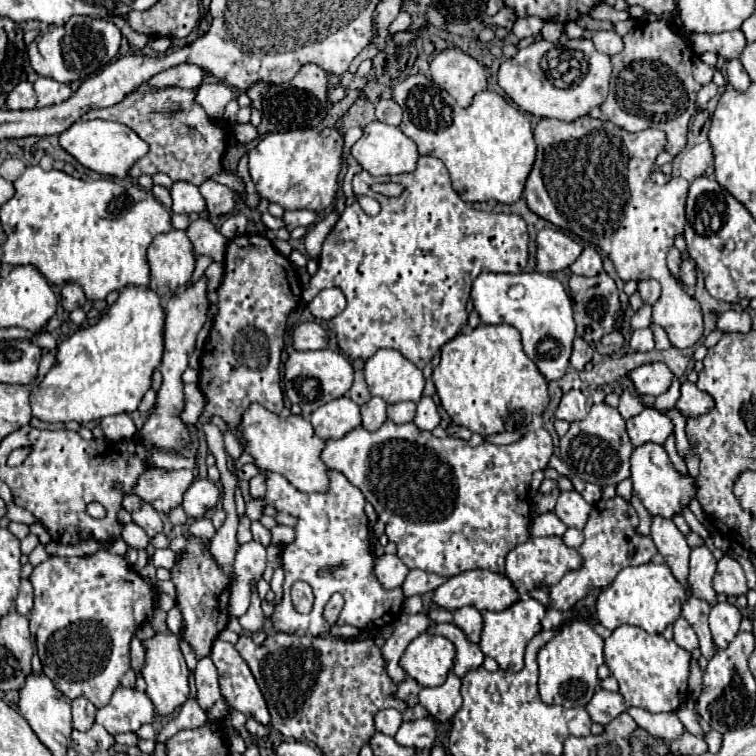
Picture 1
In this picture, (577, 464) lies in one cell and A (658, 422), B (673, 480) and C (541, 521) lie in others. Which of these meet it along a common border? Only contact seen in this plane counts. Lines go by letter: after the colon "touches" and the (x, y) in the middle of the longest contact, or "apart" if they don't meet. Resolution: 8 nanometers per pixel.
A: touches (628, 435)
B: touches (629, 463)
C: apart

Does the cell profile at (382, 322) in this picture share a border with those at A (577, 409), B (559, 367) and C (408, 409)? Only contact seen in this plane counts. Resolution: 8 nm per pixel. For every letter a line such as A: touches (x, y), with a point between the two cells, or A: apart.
A: apart
B: touches (491, 272)
C: apart

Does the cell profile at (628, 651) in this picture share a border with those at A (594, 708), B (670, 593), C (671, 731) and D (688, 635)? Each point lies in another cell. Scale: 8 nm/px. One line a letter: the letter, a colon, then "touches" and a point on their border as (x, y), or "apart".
A: touches (623, 698)
B: touches (637, 626)
C: touches (651, 712)
D: touches (681, 646)

